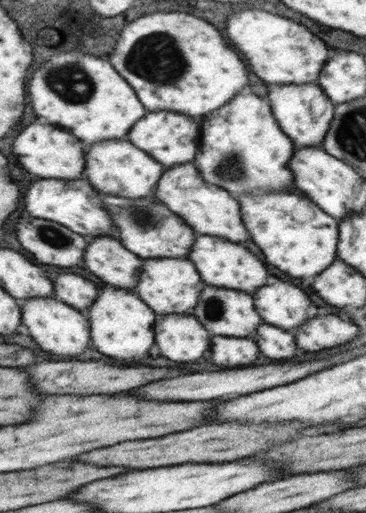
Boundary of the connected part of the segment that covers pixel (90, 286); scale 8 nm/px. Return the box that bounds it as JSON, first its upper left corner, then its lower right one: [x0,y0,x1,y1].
[55,273,100,311]

